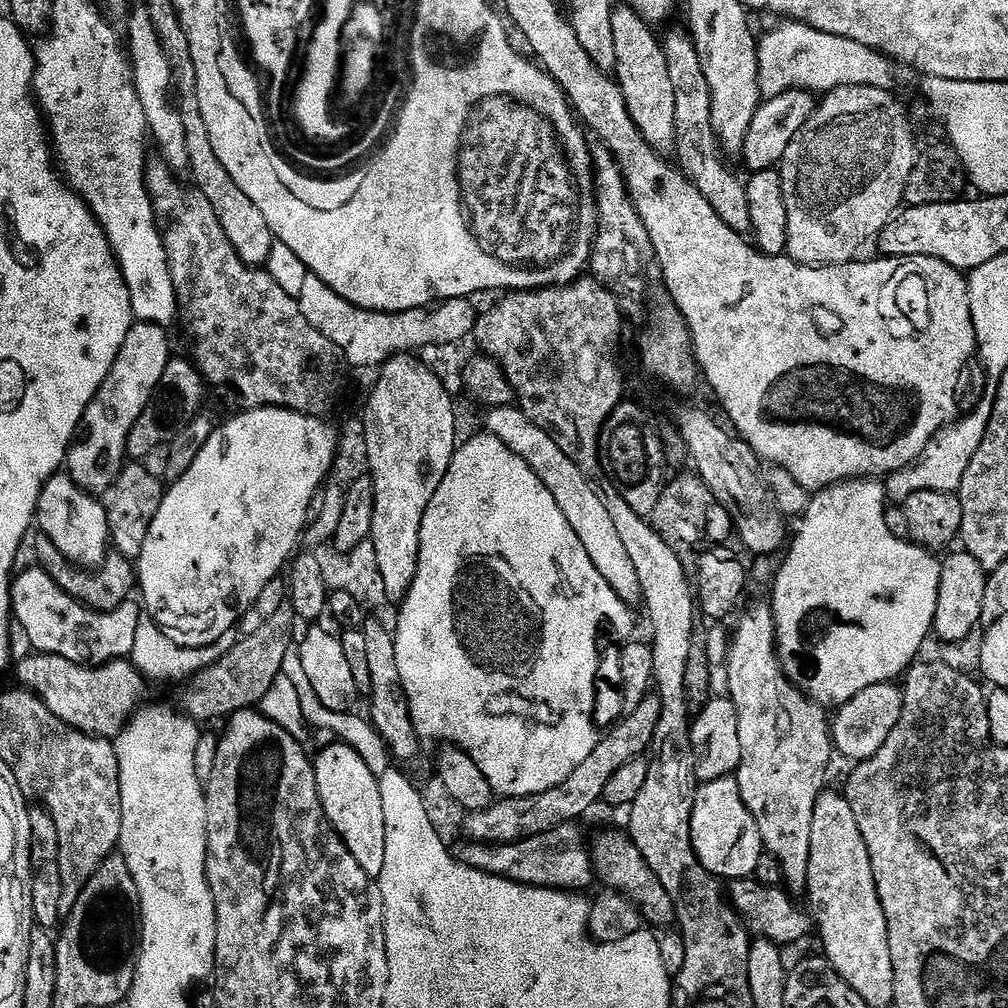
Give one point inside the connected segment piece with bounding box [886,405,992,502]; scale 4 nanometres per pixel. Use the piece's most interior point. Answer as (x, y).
(942, 467)

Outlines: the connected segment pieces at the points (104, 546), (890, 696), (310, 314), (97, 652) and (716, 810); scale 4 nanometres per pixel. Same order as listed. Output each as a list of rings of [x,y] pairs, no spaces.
[[[67,474],[51,476],[46,482],[38,498],[34,524],[39,535],[50,538],[58,551],[79,568],[99,568],[110,555],[108,515],[103,503],[93,493],[78,487]]]
[[[892,682],[875,684],[862,690],[862,694],[854,694],[850,702],[840,705],[831,721],[830,735],[835,751],[839,755],[841,752],[846,759],[852,760],[851,762],[863,762],[874,758],[874,754],[878,754],[878,750],[886,746],[886,738],[890,738],[894,726],[898,726],[903,705],[903,691]]]
[[[311,274],[306,278],[298,299],[306,322],[310,322],[318,334],[326,337],[347,363],[349,360],[356,368],[373,370],[387,364],[393,356],[416,354],[428,346],[467,341],[475,333],[478,319],[478,311],[472,305],[475,303],[468,298],[445,300],[432,307],[405,312],[371,312],[346,302],[346,298],[330,290],[326,282]]]
[[[31,566],[12,582],[12,614],[24,636],[37,653],[61,656],[75,664],[99,666],[112,660],[131,657],[134,638],[142,619],[142,608],[135,599],[128,600],[113,612],[95,612],[66,594],[38,566]]]
[[[735,775],[703,781],[696,789],[693,816],[690,824],[693,848],[702,866],[724,882],[751,877],[758,866],[758,858],[766,854],[764,839],[754,822],[754,814],[742,802]]]

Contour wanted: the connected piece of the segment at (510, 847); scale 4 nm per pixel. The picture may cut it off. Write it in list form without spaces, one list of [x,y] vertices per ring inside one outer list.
[[[576,822],[563,824],[546,834],[538,834],[534,838],[526,838],[513,844],[477,845],[468,842],[458,852],[458,859],[476,871],[513,880],[515,884],[528,884],[531,888],[554,888],[576,894],[584,890],[580,888],[590,887],[592,880],[594,884],[592,854],[589,845],[584,845],[580,827]]]

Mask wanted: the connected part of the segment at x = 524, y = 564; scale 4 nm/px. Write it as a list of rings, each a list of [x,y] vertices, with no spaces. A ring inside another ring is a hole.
[[[483,435],[465,444],[463,441],[457,447],[452,455],[450,470],[446,478],[442,478],[442,486],[438,486],[434,498],[430,498],[430,506],[426,506],[420,531],[418,570],[407,596],[398,608],[395,633],[398,674],[402,674],[408,709],[412,712],[412,721],[421,737],[427,732],[440,732],[440,742],[451,742],[470,754],[470,758],[478,762],[478,770],[482,770],[497,797],[533,796],[554,790],[554,786],[562,786],[562,782],[566,782],[566,778],[570,778],[570,774],[574,774],[574,770],[578,770],[578,766],[582,766],[582,762],[596,752],[596,746],[602,739],[592,721],[592,715],[596,712],[596,675],[600,672],[600,648],[596,645],[596,639],[603,624],[609,624],[620,636],[630,635],[633,609],[618,596],[610,582],[598,574],[594,562],[590,562],[590,554],[586,554],[586,546],[582,546],[566,514],[562,514],[558,502],[554,502],[554,494],[546,490],[538,474],[534,474],[534,470],[497,437]]]

